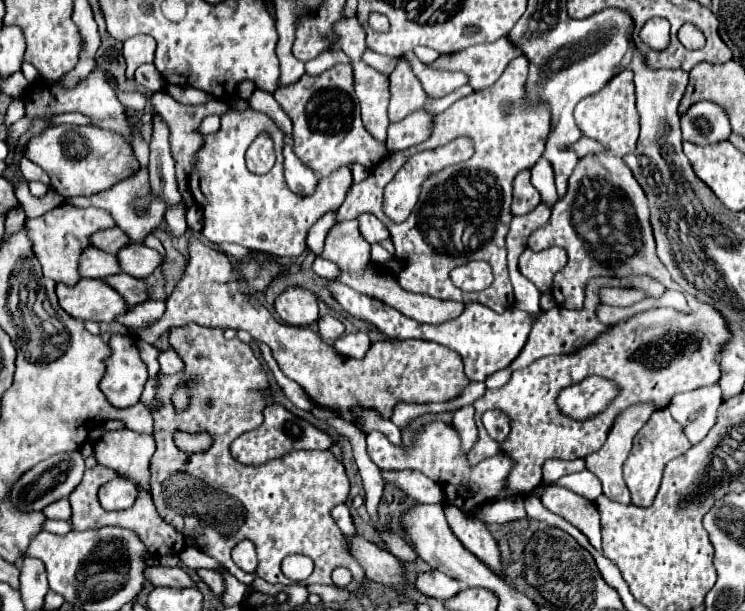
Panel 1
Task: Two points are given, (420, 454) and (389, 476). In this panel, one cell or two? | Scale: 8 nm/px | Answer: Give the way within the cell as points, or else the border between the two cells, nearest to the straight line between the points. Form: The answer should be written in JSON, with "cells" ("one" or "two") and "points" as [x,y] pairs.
{"cells":"two","points":[[381,472],[382,470],[395,470],[397,472],[400,472],[400,470],[419,470],[434,482],[441,484],[445,496],[444,505]]}

